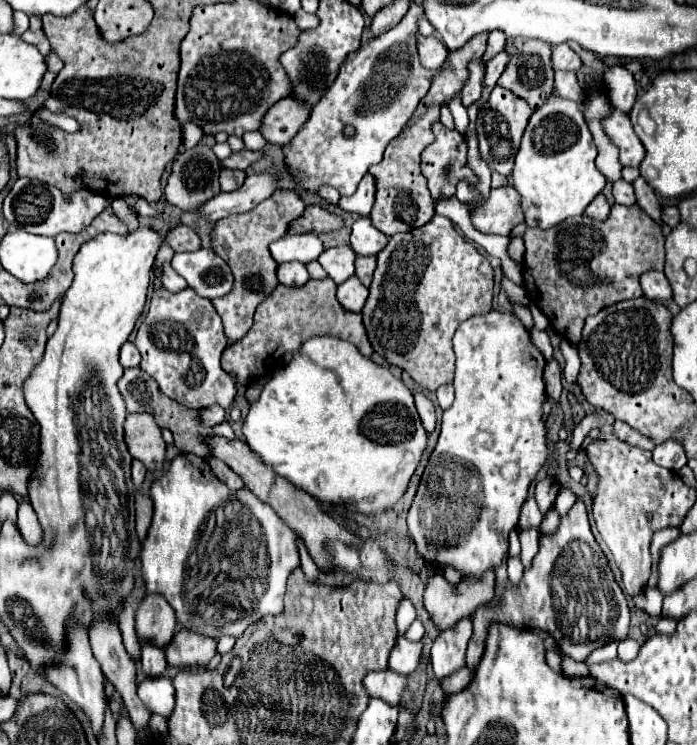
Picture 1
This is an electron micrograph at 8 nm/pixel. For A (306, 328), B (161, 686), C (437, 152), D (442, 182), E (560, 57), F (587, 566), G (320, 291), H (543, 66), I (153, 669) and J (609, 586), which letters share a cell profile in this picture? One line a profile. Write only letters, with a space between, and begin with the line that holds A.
A G
B
C D
E
F J
H
I

